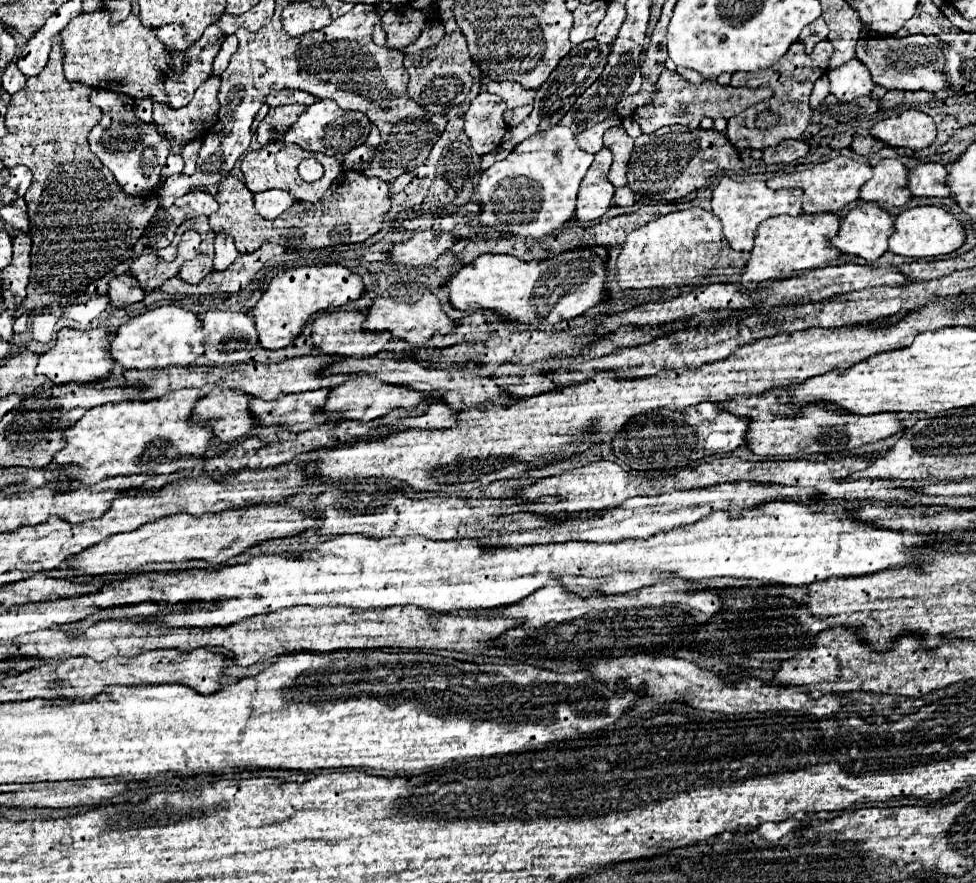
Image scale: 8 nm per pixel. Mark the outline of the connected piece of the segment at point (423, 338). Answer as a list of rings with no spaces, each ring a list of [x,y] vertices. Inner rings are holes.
[[[400,283],[390,285],[382,295],[374,299],[366,313],[364,329],[366,331],[388,331],[392,337],[408,341],[412,345],[424,345],[434,333],[450,333],[456,325],[446,317],[440,307],[440,301],[430,293],[428,287],[418,283]]]

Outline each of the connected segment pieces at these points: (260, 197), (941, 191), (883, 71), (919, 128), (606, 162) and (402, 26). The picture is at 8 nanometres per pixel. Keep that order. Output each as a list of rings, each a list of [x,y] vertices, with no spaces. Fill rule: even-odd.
[[[264,191],[264,193],[256,193],[254,195],[254,203],[258,213],[264,219],[276,219],[278,215],[282,215],[290,205],[296,203],[296,199],[288,193],[288,191]]]
[[[922,163],[910,169],[908,189],[918,197],[946,197],[946,167],[940,163]]]
[[[862,33],[856,43],[856,57],[870,69],[872,81],[884,89],[902,89],[902,91],[940,91],[944,85],[944,55],[942,51],[924,35],[908,35],[902,39],[868,35]]]
[[[902,111],[900,115],[878,121],[870,133],[888,147],[908,147],[916,151],[934,143],[936,125],[932,117],[922,111]]]
[[[602,147],[594,163],[584,177],[580,191],[578,191],[578,207],[576,207],[576,219],[582,223],[600,219],[612,205],[614,197],[614,185],[606,179],[612,165],[612,153],[608,147]]]
[[[396,5],[390,7],[382,15],[382,29],[386,33],[386,45],[390,49],[404,49],[412,45],[422,29],[424,29],[426,17],[422,11],[414,9],[412,5]]]

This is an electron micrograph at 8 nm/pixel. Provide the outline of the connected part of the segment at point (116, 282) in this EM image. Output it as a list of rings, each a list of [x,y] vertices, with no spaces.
[[[124,273],[124,275],[118,275],[110,281],[110,289],[108,289],[108,297],[110,297],[110,303],[114,307],[126,307],[126,305],[132,305],[136,301],[142,301],[144,299],[144,291],[140,287],[140,283],[136,281],[136,277],[132,277],[130,273]]]

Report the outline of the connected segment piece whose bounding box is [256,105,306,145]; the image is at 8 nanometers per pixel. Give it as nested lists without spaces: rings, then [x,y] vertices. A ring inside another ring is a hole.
[[[304,105],[272,107],[258,125],[258,131],[256,131],[258,143],[266,145],[268,141],[282,141],[286,129],[290,129],[304,111],[306,111]]]

